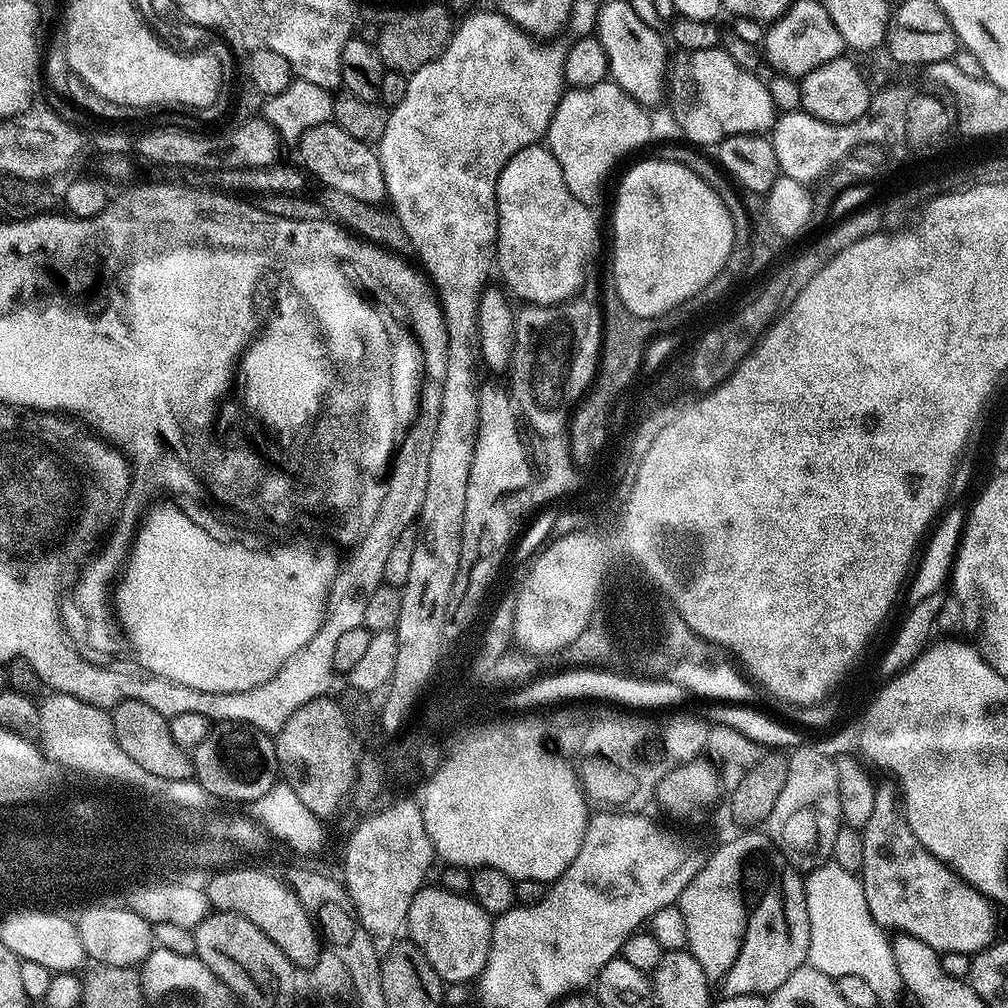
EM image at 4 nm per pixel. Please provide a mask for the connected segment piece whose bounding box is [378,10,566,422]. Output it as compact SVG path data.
M499 10L491 11L476 12L473 16L466 17L461 24L459 21L455 25L452 39L449 40L448 45L442 50L442 54L435 56L430 62L426 62L426 66L414 70L408 76L406 94L403 96L402 102L398 102L398 106L389 111L388 121L386 122L386 134L382 134L378 145L380 165L382 166L382 174L386 182L387 203L390 205L391 211L396 213L399 222L401 222L411 251L416 251L417 258L424 263L424 268L428 271L428 274L426 273L427 279L430 281L431 287L439 299L441 310L444 312L446 334L449 335L446 382L443 383L441 406L444 422L480 422L480 390L482 387L480 372L482 373L482 361L480 358L480 331L478 330L476 315L480 309L480 293L484 291L489 283L488 275L491 272L493 275L494 272L496 231L498 230L498 218L500 217L496 213L498 178L502 174L506 162L510 162L510 158L514 158L514 154L518 154L518 150L526 150L526 146L541 143L547 137L548 127L554 118L554 110L558 106L560 97L566 91L566 81L564 79L565 45L552 44L556 42L541 42L536 36L525 32L523 28L509 20L503 12Z

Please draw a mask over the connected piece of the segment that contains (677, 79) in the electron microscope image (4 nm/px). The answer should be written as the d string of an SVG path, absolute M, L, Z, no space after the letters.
M723 47L685 52L679 58L681 60L677 64L675 61L670 68L670 104L672 100L672 112L676 115L677 126L684 131L685 141L696 146L719 146L726 138L738 134L754 136L767 133L776 123L778 109L772 101L771 90L756 77L755 71L738 66L738 62L734 62L734 58L730 58Z

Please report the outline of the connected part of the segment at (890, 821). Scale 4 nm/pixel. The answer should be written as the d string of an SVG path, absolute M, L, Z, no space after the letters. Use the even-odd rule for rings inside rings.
M882 783L877 787L870 822L866 822L862 830L864 837L862 879L866 906L870 906L870 914L881 928L918 938L926 942L926 946L930 946L935 952L941 954L946 952L975 954L982 951L997 939L997 909L988 897L980 893L979 888L963 880L949 864L944 863L939 856L930 854L930 850L922 846L922 842L918 842L916 833L908 828L905 817L902 815L902 804L898 799L897 789L893 785L892 788Z

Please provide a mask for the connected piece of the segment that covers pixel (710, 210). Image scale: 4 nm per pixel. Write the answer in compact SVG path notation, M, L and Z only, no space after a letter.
M659 158L644 160L641 164L634 165L620 180L620 193L616 196L616 209L612 212L612 280L616 283L614 291L617 298L624 303L626 310L630 310L635 316L649 318L666 316L680 304L687 302L692 295L698 294L716 274L725 269L727 256L730 254L734 242L734 234L734 222L731 220L722 198L718 198L714 189L706 186L706 182L702 182L702 178L698 178L698 174L694 174L694 170Z

